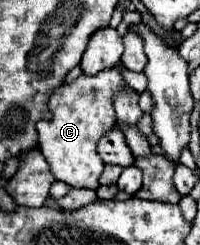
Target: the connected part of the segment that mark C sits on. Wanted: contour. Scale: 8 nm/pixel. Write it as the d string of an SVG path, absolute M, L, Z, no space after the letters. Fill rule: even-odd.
M118 67L102 71L96 77L80 75L74 83L58 87L50 97L50 121L40 121L36 125L40 135L40 151L46 157L50 171L56 181L64 181L76 189L98 189L100 175L104 169L104 161L96 153L96 143L104 131L116 125L116 113L112 105L112 97L124 87L124 79Z

